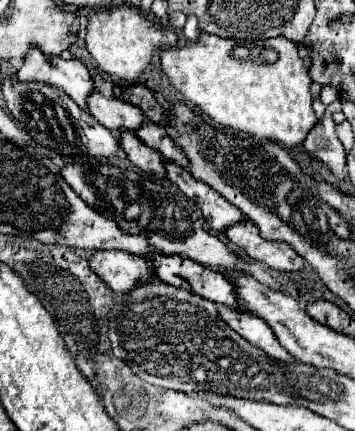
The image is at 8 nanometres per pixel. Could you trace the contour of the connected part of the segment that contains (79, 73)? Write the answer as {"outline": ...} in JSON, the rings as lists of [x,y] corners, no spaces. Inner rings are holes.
{"outline":[[[31,50],[17,72],[21,82],[43,82],[63,90],[73,102],[87,110],[87,98],[93,92],[93,80],[81,60],[63,60],[61,56],[45,56]]]}

